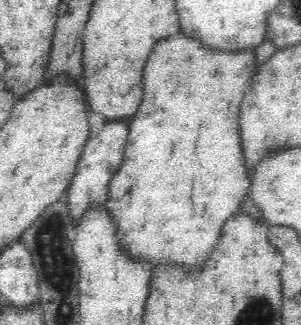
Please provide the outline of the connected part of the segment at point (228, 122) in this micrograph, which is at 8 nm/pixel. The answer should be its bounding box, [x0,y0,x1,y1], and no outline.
[105,32,257,267]

